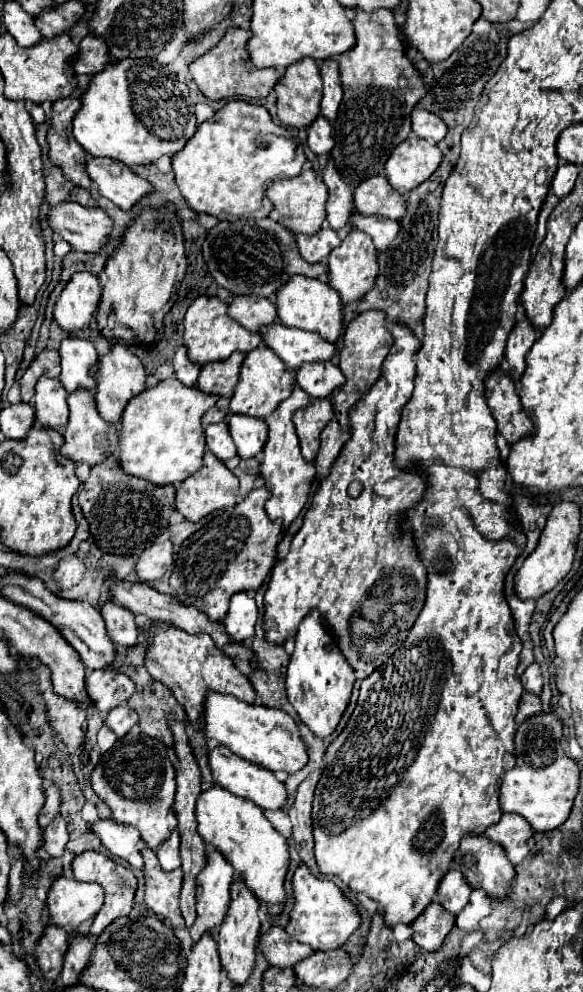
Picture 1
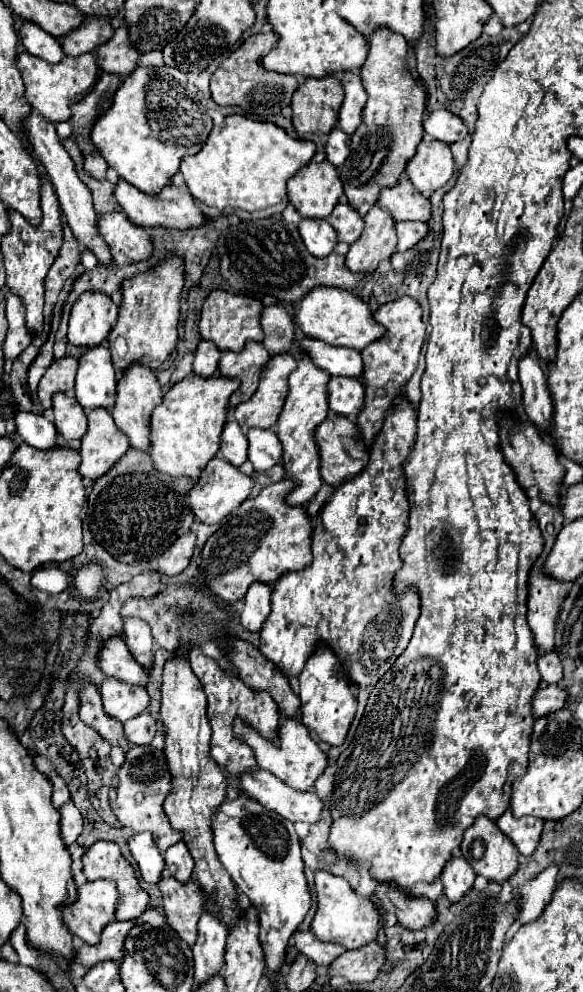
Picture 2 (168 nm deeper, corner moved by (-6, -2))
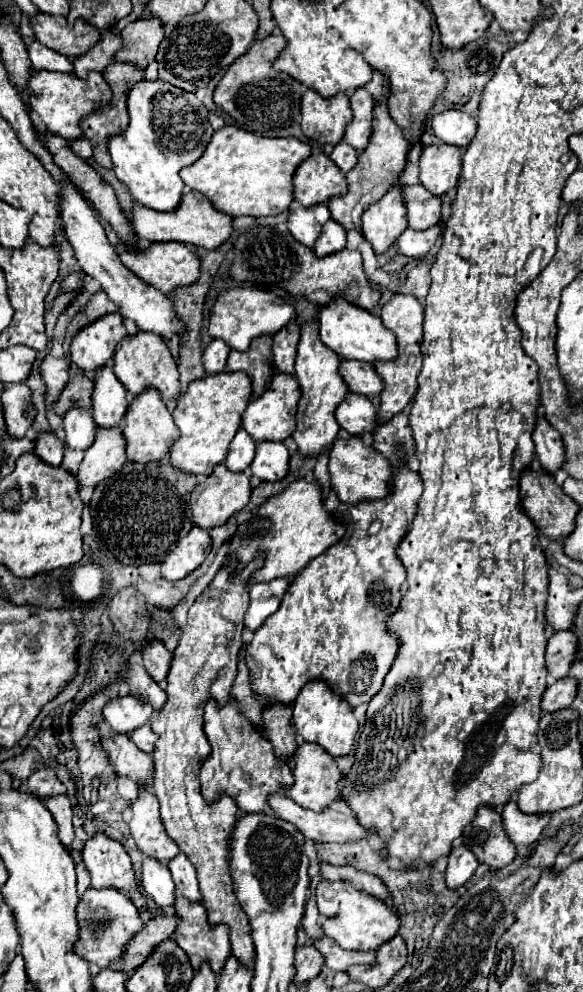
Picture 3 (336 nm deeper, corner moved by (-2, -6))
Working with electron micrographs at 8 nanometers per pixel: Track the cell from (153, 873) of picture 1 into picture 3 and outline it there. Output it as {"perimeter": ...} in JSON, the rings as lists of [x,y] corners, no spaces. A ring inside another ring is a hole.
{"perimeter":[[[176,894],[176,900],[174,900],[174,906],[172,908],[174,908],[174,914],[178,916],[178,926],[176,926],[172,938],[176,940],[176,944],[182,950],[186,950],[192,968],[198,968],[204,960],[208,960],[210,966],[212,966],[212,970],[214,972],[220,972],[222,966],[224,966],[224,962],[226,962],[226,958],[232,954],[230,940],[228,940],[228,926],[226,924],[212,926],[208,922],[208,914],[206,914],[204,906],[200,902],[192,904],[184,896],[180,896],[180,894]]]}

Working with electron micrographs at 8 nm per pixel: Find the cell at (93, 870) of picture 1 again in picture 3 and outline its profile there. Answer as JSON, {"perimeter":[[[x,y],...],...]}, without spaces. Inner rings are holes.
{"perimeter":[[[96,834],[86,842],[82,850],[82,862],[91,876],[91,887],[116,888],[128,892],[138,912],[142,914],[146,910],[146,900],[138,892],[130,856],[120,842],[104,834]]]}

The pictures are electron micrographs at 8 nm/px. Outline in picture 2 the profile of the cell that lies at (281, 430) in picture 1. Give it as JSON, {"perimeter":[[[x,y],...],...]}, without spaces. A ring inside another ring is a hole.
{"perimeter":[[[302,354],[302,358],[298,360],[298,368],[296,372],[290,376],[290,392],[284,404],[284,410],[278,418],[276,424],[276,434],[282,440],[284,446],[284,468],[292,474],[294,480],[298,480],[298,488],[292,490],[292,494],[288,496],[288,504],[302,504],[306,506],[316,492],[322,486],[322,476],[320,476],[320,454],[316,448],[316,428],[326,420],[328,416],[328,380],[330,380],[330,372],[324,372],[322,368],[316,368],[316,364],[312,364],[312,360],[308,360],[308,356]]]}

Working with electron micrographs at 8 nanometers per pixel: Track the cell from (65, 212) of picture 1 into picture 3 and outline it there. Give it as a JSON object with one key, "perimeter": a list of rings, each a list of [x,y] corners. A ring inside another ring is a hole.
{"perimeter":[[[118,242],[116,254],[120,256],[120,262],[124,262],[130,272],[134,272],[138,278],[142,278],[144,282],[148,282],[150,286],[158,288],[164,294],[168,294],[170,290],[174,290],[178,286],[196,282],[196,278],[200,274],[198,256],[190,250],[190,246],[180,244],[180,242],[150,242],[150,246],[144,250],[130,250],[122,242]]]}

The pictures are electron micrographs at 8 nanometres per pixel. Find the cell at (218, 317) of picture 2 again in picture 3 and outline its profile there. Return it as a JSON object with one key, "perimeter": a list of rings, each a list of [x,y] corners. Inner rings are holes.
{"perimeter":[[[232,288],[218,294],[210,312],[208,334],[210,338],[224,340],[232,350],[244,352],[250,346],[252,338],[258,338],[262,334],[274,334],[280,326],[288,324],[288,320],[294,320],[294,316],[296,312],[292,304],[286,304],[276,294],[262,292],[256,288]]]}

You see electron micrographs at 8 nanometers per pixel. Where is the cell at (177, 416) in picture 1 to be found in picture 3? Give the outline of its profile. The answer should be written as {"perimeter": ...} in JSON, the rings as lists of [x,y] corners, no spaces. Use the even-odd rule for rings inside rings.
{"perimeter":[[[220,372],[190,382],[174,408],[180,438],[170,446],[170,464],[186,474],[210,476],[212,468],[226,458],[228,444],[240,428],[240,414],[250,402],[250,388],[252,384],[244,372]]]}

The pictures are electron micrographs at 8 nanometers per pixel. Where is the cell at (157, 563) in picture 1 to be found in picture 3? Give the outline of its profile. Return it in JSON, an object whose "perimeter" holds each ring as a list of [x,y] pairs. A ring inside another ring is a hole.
{"perimeter":[[[194,526],[184,540],[176,546],[174,552],[162,562],[162,578],[166,580],[182,580],[188,576],[194,568],[198,568],[204,562],[206,548],[211,544],[211,537],[206,530]]]}

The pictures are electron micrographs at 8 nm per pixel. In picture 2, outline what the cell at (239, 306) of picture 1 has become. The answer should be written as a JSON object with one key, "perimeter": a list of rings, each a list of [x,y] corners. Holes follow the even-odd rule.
{"perimeter":[[[266,306],[262,312],[264,346],[270,354],[284,354],[294,342],[294,320],[282,306]]]}

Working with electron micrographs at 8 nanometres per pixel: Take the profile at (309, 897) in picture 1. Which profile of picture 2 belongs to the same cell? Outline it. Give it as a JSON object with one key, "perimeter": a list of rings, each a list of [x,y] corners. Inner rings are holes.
{"perimeter":[[[324,870],[316,874],[316,892],[318,892],[318,910],[312,920],[312,932],[316,934],[316,938],[324,942],[342,944],[348,950],[366,946],[368,942],[376,940],[380,930],[380,914],[370,898],[358,898],[358,894],[344,878],[328,874]]]}

